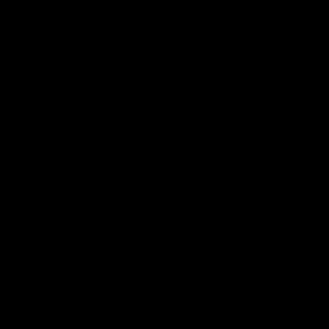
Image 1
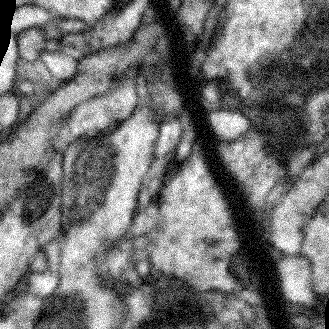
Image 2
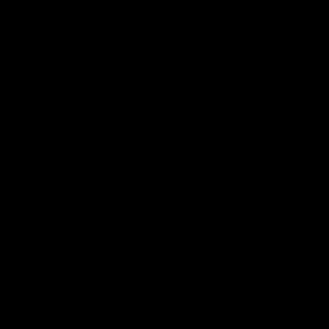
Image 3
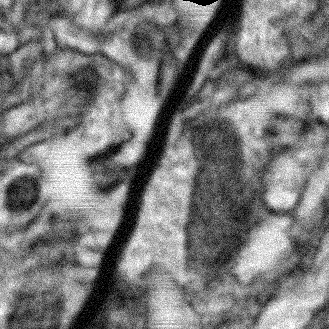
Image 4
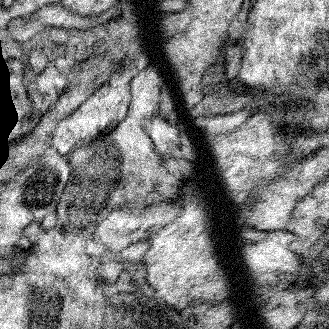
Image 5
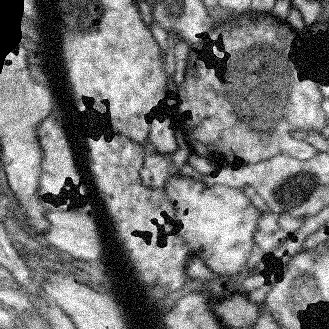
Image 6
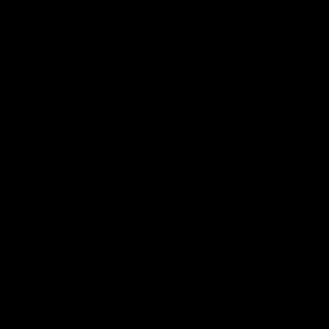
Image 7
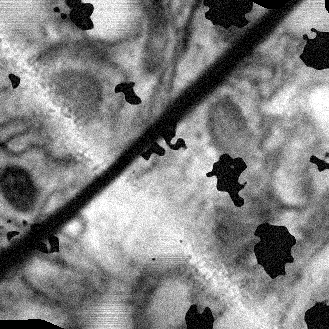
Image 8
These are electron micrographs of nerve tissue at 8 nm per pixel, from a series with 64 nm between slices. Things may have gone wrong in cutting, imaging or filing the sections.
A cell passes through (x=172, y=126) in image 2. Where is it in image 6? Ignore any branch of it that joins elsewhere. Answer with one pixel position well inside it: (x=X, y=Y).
(x=163, y=132)

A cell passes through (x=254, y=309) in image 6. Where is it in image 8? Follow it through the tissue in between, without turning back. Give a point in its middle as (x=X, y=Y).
(x=42, y=276)

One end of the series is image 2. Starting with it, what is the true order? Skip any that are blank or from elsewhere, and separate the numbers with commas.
2, 5, 4, 8, 6

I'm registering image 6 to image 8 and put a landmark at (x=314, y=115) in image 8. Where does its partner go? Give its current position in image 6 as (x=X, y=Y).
(x=34, y=113)

